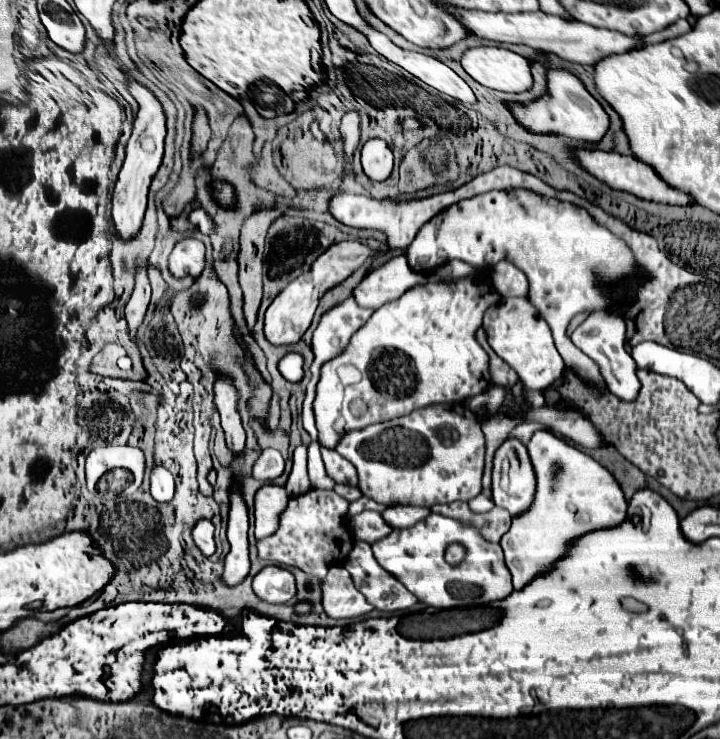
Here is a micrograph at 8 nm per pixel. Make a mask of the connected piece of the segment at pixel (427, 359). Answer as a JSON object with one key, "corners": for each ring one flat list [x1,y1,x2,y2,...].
{"corners":[[478,270,472,278,452,278,452,282,428,280,424,286,414,286,400,298,374,310,372,318,360,326,344,352,320,368,320,382,314,400,316,428,320,432,318,440,324,446,334,448,338,438,348,430,392,420,430,404,464,402,482,394,490,384,490,358,476,340,476,330,482,326,484,310,496,302,500,302,500,294,492,284,490,272]]}

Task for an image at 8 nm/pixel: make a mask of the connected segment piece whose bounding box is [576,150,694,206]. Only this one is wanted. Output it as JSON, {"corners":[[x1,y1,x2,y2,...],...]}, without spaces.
{"corners":[[578,150,576,152,576,160,598,180,602,180,604,184,608,184,614,190,624,190,630,192,642,200,650,200,650,202,660,202,660,204,674,204,674,206,692,206,694,198,688,192,676,190,672,186,668,186,658,174,656,170,652,170,652,166,640,162,634,156,622,156,616,152,602,152,602,150]]}

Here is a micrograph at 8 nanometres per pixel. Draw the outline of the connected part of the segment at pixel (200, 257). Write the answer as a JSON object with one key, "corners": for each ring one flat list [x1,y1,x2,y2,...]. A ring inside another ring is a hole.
{"corners":[[182,238,168,256,168,270,174,278,198,278,204,270,204,244,196,238]]}

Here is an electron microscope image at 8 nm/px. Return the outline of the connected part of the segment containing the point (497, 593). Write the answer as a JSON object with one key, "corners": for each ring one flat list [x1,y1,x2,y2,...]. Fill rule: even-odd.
{"corners":[[430,514,410,528,394,528,388,536,374,542,374,558,420,602,434,608,486,606,506,598,512,592,510,572,504,564,500,546,480,538,474,526,460,524,440,514],[452,542,460,542,466,546,466,558,456,566,444,560,444,550]]}

